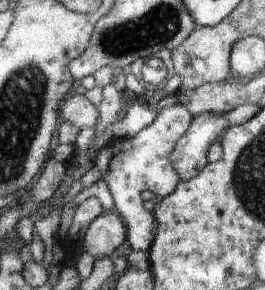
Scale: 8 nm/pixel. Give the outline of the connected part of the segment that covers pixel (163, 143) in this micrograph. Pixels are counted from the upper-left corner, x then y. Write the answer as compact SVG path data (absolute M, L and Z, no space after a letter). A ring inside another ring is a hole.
M181 104L157 110L156 118L150 126L142 129L135 137L116 139L105 144L93 158L93 163L102 173L100 179L105 181L113 196L115 211L124 221L126 240L133 250L149 251L158 226L154 212L143 206L141 193L145 189L151 189L162 196L173 193L181 179L171 165L170 155L177 141L187 133L193 118L193 113Z

